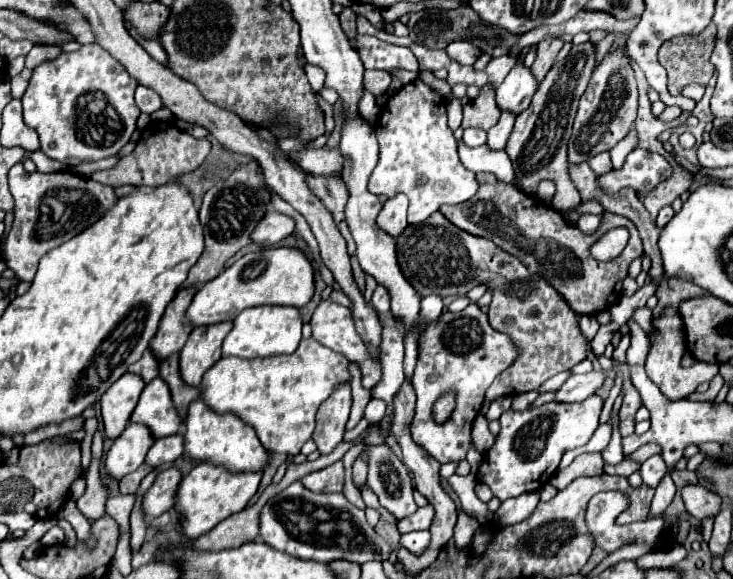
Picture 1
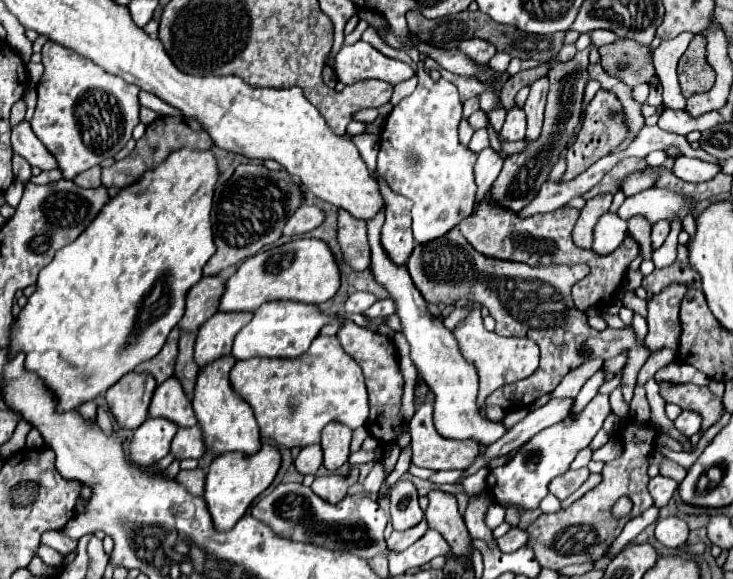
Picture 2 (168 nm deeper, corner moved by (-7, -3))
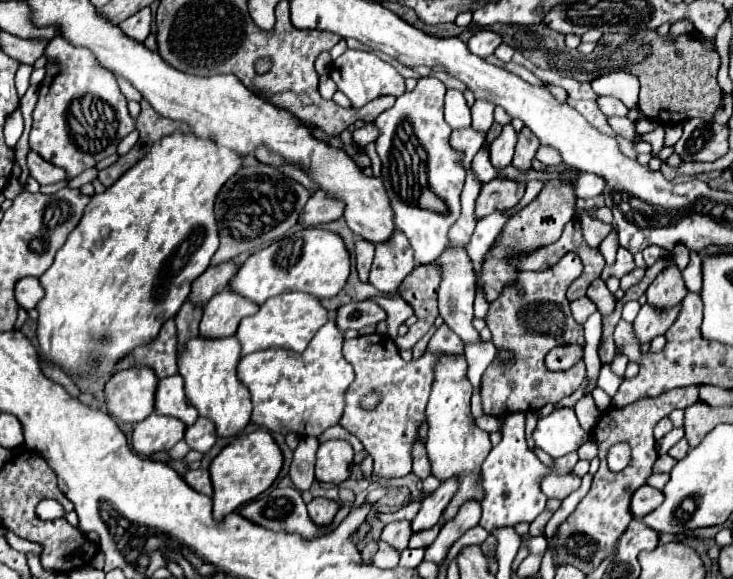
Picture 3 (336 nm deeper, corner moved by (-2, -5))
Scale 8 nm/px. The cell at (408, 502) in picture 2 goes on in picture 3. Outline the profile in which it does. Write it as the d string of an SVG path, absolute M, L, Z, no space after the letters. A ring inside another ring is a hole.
M402 520L402 522L390 522L384 526L382 534L380 534L380 540L388 542L390 546L394 546L398 552L402 552L406 546L408 546L408 540L412 536L412 530L410 530L410 522Z

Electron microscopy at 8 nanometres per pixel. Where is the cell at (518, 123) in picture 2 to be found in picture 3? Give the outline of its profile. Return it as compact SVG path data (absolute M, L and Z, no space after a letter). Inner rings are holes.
M508 124L490 146L490 162L496 170L504 170L506 166L510 166L512 156L514 156L514 146L516 146L516 132Z

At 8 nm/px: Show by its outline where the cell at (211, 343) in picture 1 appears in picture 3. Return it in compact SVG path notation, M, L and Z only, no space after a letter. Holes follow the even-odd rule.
M226 286L204 306L200 334L206 338L232 336L236 334L240 320L254 314L258 308L260 306L254 306L254 302L240 298L240 294L234 294L230 286Z

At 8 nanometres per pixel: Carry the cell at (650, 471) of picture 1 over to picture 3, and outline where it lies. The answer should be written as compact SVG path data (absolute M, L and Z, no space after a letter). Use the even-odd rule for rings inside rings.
M644 484L642 488L638 488L632 498L630 498L630 512L634 518L644 518L648 512L652 512L654 508L658 508L664 502L664 494L660 494L660 490Z

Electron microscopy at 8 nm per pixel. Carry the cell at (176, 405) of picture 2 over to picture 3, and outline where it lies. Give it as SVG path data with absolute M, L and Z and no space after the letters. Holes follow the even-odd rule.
M174 374L174 376L164 378L164 380L158 382L158 390L156 390L156 414L174 416L174 418L182 420L188 426L196 422L198 412L186 400L184 382L182 382L180 374Z

